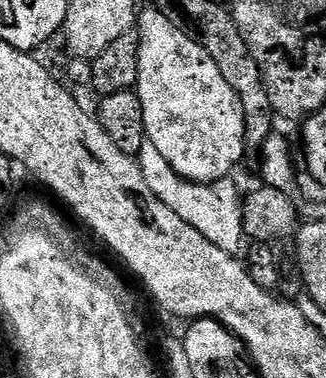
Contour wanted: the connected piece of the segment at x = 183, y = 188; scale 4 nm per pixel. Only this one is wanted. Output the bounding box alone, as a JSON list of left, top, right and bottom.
[137,141,245,255]

